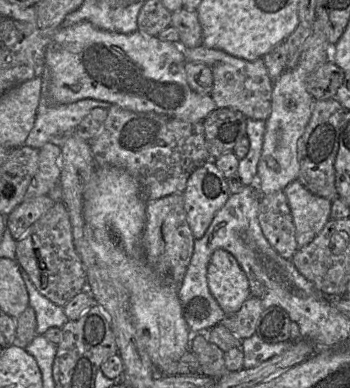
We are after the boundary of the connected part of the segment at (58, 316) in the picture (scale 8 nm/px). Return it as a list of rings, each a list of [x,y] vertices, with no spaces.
[[[20,268],[22,278],[29,295],[29,306],[36,313],[36,333],[43,335],[51,327],[62,328],[68,320],[64,313],[64,307],[57,306],[49,299],[41,295],[33,285],[28,274]]]

